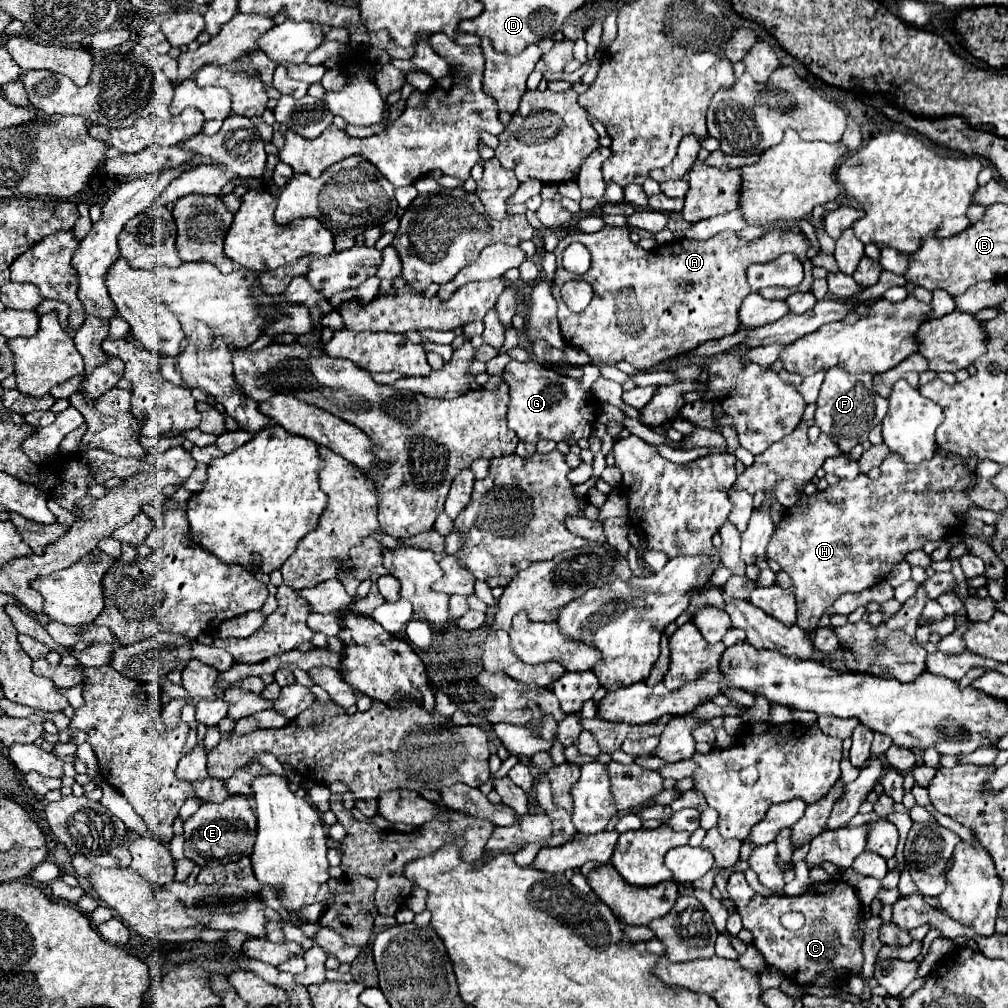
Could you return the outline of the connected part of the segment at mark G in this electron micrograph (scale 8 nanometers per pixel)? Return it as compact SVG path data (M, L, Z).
M511 360L505 370L503 370L503 380L509 384L511 388L511 402L509 402L509 412L507 412L507 420L509 420L509 428L517 432L519 440L523 442L533 442L537 444L539 440L555 440L561 442L565 440L567 444L577 444L581 438L589 438L593 434L597 416L595 412L599 410L599 402L593 396L591 390L583 390L581 388L581 380L573 380L553 368L543 366L537 360L527 360L527 362L517 362Z

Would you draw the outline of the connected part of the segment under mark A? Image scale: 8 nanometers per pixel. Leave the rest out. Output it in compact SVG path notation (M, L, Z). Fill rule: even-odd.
M603 226L599 232L593 234L567 234L565 240L561 240L555 248L555 256L557 256L557 276L553 280L553 290L555 290L555 300L559 304L559 326L561 326L561 334L567 340L567 346L579 348L583 352L587 352L587 356L591 358L591 364L611 364L615 366L617 362L629 362L639 370L647 370L657 366L659 362L665 362L673 356L681 356L687 354L689 350L695 350L699 344L707 342L707 340L719 340L723 336L735 334L739 328L739 308L743 298L751 292L747 278L745 278L745 270L747 266L755 264L755 262L771 262L777 256L791 252L799 258L799 262L805 268L805 278L797 288L763 288L759 290L759 294L763 298L769 300L785 300L787 296L795 294L795 292L809 292L811 290L811 268L813 264L807 260L805 252L807 252L807 238L799 232L779 232L773 230L753 242L745 242L741 238L737 238L735 232L719 232L709 240L671 240L667 244L655 246L653 250L643 250L639 244L633 244L629 238L629 226ZM571 242L581 242L589 252L591 252L591 268L585 274L571 274L561 266L561 252L571 244ZM569 280L585 280L595 288L595 296L589 304L589 308L583 314L573 314L569 312L567 306L563 306L561 296L559 296L559 288L569 282ZM687 284L693 286L691 292L687 292Z

